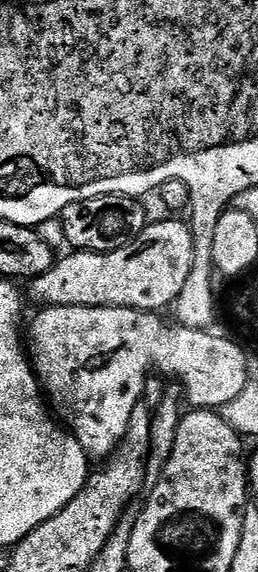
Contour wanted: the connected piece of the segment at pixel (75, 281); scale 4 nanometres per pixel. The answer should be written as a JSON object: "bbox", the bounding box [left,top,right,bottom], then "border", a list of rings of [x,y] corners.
{"bbox":[27,218,194,313],"border":[[[168,218],[149,223],[138,234],[134,242],[113,252],[69,251],[69,256],[61,255],[56,263],[46,270],[46,274],[36,276],[27,285],[27,295],[36,300],[45,300],[45,305],[53,308],[136,308],[140,312],[159,313],[160,308],[175,305],[182,285],[190,278],[190,266],[194,266],[194,238],[191,227],[180,218]]]}

